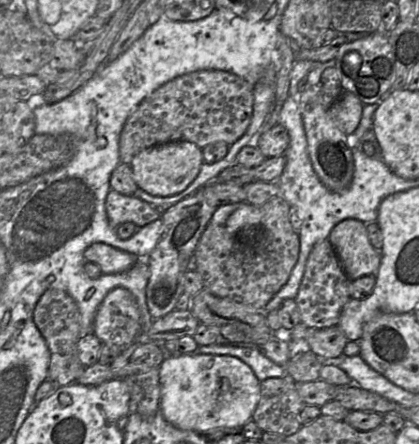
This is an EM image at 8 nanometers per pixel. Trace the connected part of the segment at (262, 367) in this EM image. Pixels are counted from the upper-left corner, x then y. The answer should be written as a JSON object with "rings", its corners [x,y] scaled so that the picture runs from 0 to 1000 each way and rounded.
{"rings":[[[508,775],[475,779],[473,793],[482,797],[547,800],[563,804],[604,833],[618,858],[640,851],[666,851],[685,842],[680,827],[654,818],[611,784]]]}

